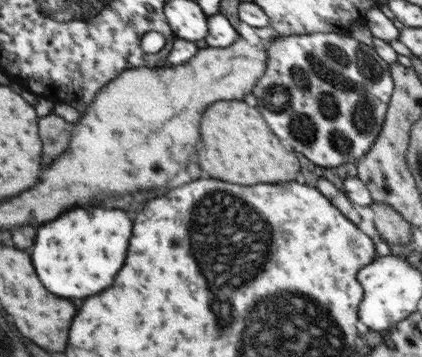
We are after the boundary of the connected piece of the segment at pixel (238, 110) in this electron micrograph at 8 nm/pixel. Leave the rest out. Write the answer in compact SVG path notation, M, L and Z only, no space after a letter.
M242 100L218 101L208 105L200 122L200 146L196 146L198 164L210 178L254 186L290 182L300 170L296 156L272 134L257 108Z

